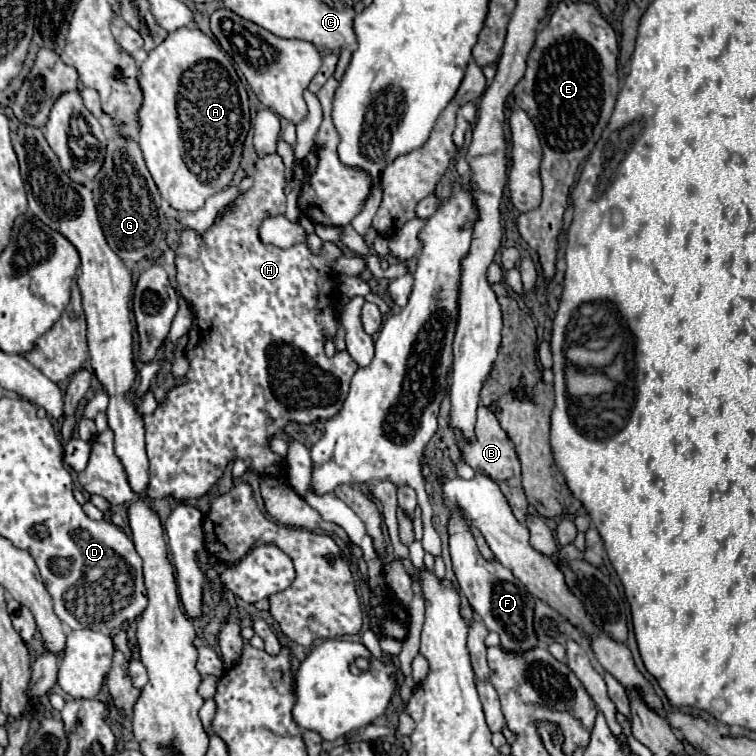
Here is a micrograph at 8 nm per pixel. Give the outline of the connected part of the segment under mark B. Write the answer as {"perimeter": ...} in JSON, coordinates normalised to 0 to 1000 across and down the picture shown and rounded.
{"perimeter":[[[634,538],[631,541],[631,562],[628,562],[628,581],[626,583],[615,583],[612,578],[607,578],[607,597],[612,602],[612,610],[628,620],[631,626],[636,628],[644,628],[649,631],[665,649],[665,655],[671,657],[673,668],[679,671],[679,681],[694,692],[694,684],[697,684],[697,673],[700,673],[700,665],[697,665],[697,657],[692,652],[692,644],[689,644],[689,623],[687,623],[687,607],[684,607],[684,599],[681,599],[681,589],[679,583],[671,578],[671,573],[663,567],[655,546],[647,541],[647,538]]]}

